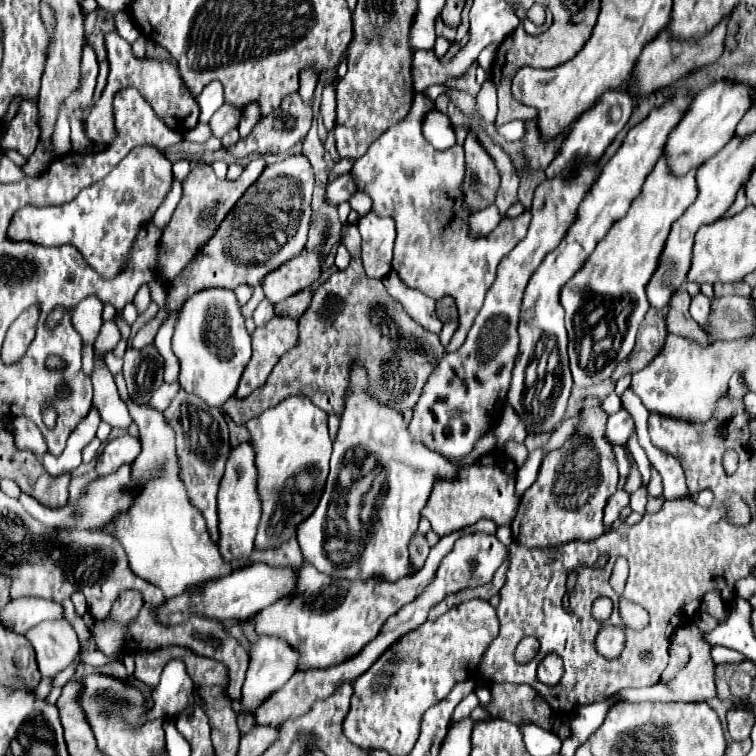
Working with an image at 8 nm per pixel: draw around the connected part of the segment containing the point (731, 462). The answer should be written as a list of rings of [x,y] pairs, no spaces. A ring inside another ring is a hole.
[[[728,449],[724,454],[722,464],[729,473],[735,472],[738,467],[738,452],[734,449]]]

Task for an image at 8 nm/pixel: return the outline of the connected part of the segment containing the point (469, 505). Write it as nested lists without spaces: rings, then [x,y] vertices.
[[[498,451],[490,463],[474,463],[470,467],[458,469],[458,477],[454,479],[438,479],[432,485],[428,503],[422,509],[422,517],[430,521],[432,529],[440,537],[470,527],[480,519],[492,519],[496,525],[510,525],[520,501],[514,495],[514,479],[514,461],[510,461],[510,457],[504,459],[504,453]]]

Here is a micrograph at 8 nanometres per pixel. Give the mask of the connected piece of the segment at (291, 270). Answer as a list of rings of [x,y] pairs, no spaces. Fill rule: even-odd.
[[[324,231],[324,241],[304,255],[296,255],[290,261],[282,263],[278,269],[270,271],[264,281],[262,289],[266,293],[266,299],[276,305],[282,299],[310,287],[322,273],[322,249],[328,239],[328,231]]]

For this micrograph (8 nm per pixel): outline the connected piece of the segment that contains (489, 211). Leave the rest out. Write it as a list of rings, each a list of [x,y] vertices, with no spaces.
[[[490,205],[490,207],[482,209],[482,211],[476,211],[476,213],[472,215],[472,219],[470,219],[472,231],[484,235],[484,233],[492,231],[492,229],[500,223],[500,219],[502,219],[502,215],[498,213],[498,207],[496,207],[496,205]]]

